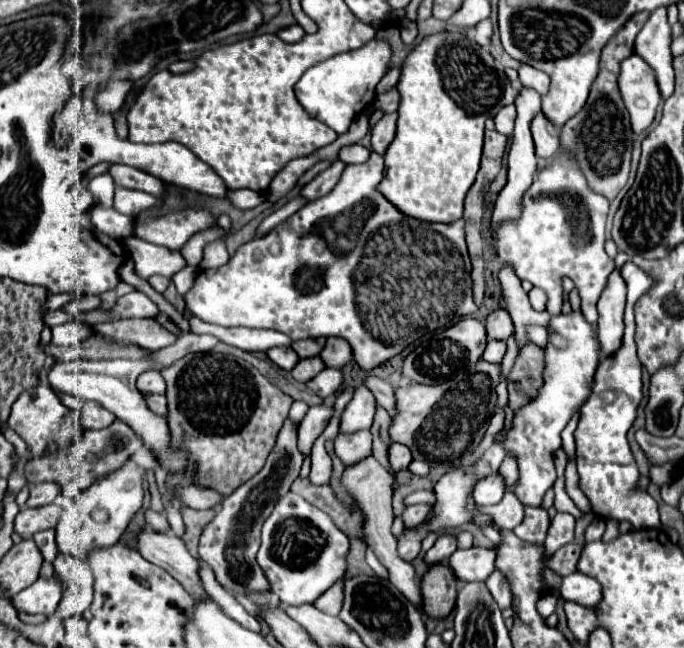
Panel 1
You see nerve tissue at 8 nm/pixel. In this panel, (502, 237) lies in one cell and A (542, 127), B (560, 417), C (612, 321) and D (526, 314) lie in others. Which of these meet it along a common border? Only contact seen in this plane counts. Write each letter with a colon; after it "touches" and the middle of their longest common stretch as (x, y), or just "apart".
A: touches (555, 154)
B: touches (587, 320)
C: touches (600, 295)
D: touches (512, 271)

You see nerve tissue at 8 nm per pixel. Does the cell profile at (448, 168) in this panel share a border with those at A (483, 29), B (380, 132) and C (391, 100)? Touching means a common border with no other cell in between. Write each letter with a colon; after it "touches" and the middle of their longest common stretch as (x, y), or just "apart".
A: touches (476, 42)
B: touches (395, 132)
C: touches (400, 97)

